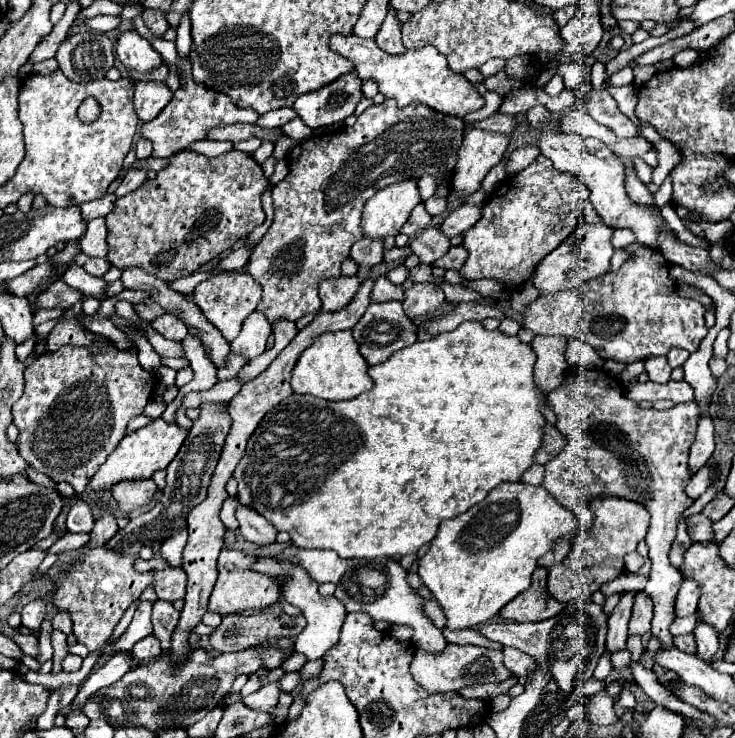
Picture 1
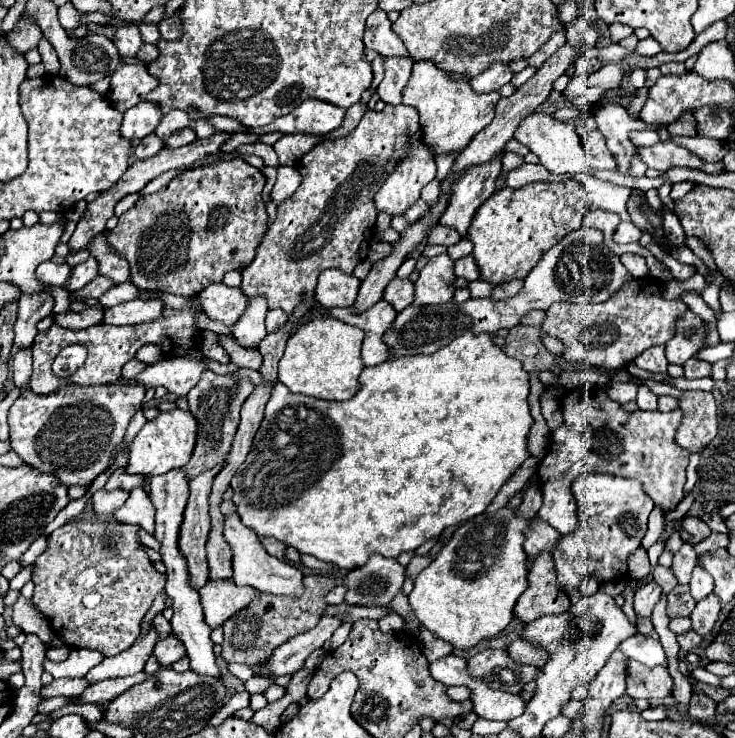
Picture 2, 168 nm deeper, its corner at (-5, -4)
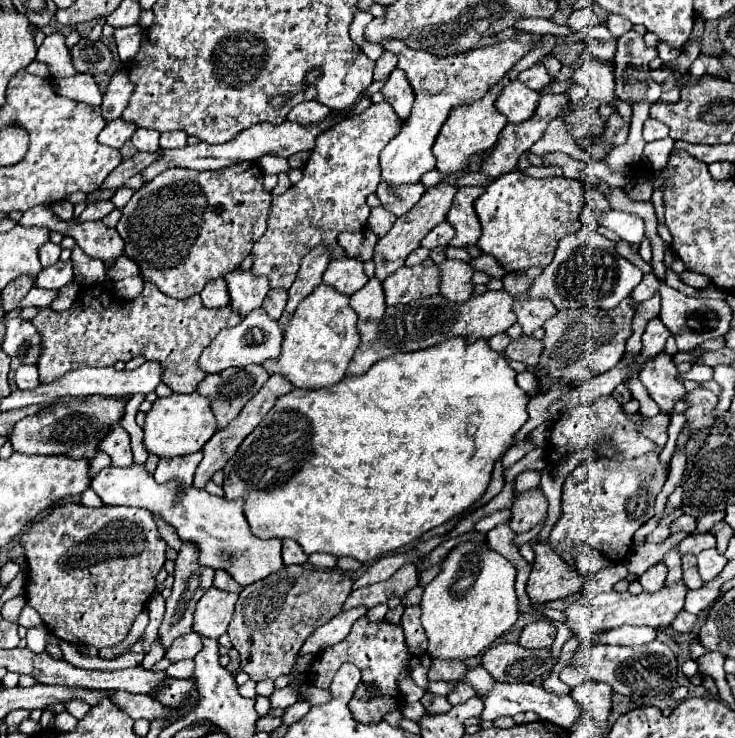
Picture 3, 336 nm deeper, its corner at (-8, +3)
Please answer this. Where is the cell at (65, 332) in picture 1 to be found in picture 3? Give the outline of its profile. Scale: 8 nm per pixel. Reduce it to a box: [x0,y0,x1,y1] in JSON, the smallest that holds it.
[32,282,242,392]

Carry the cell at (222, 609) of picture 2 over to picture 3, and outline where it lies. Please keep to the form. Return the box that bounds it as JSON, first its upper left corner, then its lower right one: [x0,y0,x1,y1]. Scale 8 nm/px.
[194,586,238,638]

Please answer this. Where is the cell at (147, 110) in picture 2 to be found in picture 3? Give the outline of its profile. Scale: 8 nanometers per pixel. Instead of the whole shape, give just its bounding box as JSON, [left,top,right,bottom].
[100,118,136,148]

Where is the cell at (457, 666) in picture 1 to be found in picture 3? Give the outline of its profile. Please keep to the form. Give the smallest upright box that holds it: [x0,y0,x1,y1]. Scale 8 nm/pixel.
[482,644,554,682]

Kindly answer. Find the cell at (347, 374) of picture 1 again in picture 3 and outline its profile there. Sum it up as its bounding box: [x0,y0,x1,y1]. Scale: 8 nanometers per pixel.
[262,284,360,390]

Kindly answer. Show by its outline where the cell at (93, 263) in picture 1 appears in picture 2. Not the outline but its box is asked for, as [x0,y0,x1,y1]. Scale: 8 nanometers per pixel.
[63,257,99,291]

